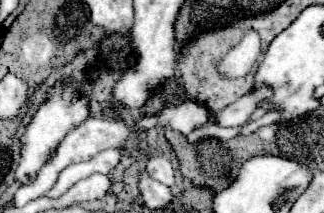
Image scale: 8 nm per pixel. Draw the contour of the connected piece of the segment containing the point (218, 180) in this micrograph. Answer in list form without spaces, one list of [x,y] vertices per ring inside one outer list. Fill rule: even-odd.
[[[267,127],[267,133],[253,133],[249,137],[245,135],[239,135],[235,137],[233,141],[221,141],[221,139],[201,139],[199,143],[191,145],[187,143],[187,137],[179,131],[173,131],[173,129],[165,129],[165,137],[169,139],[171,147],[175,149],[177,153],[177,159],[181,163],[181,173],[193,183],[193,185],[199,185],[199,187],[211,187],[213,191],[221,191],[225,187],[231,185],[231,181],[235,179],[237,171],[241,169],[241,165],[255,157],[255,155],[261,155],[265,153],[267,145],[273,143],[273,129]],[[223,147],[227,149],[227,153],[223,153]]]

